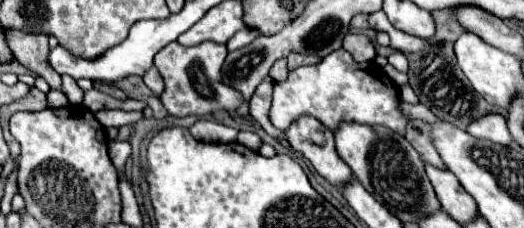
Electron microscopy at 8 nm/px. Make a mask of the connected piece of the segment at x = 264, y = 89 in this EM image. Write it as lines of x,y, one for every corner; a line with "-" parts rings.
263,79
263,83
257,87
257,91
253,93
251,101
249,101
249,113
251,117
265,129
265,133
269,133
275,139
285,139
285,131
277,129
271,121
269,121
269,111
271,111
271,93
273,93
273,79

